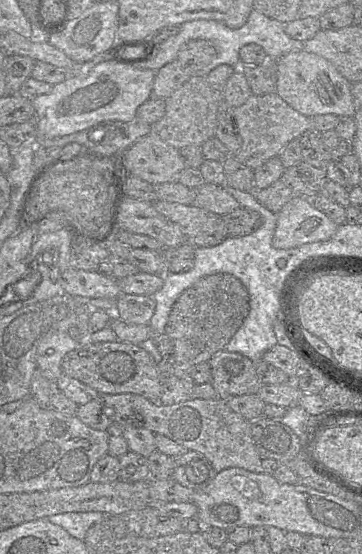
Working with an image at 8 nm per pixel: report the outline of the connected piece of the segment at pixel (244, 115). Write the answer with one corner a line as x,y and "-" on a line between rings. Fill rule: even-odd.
276,93
251,95
243,105
232,109
232,117
242,139
242,146
235,156
230,157
235,157
253,170
267,160
278,157
289,142
299,140
306,130
312,128
311,118
294,110

